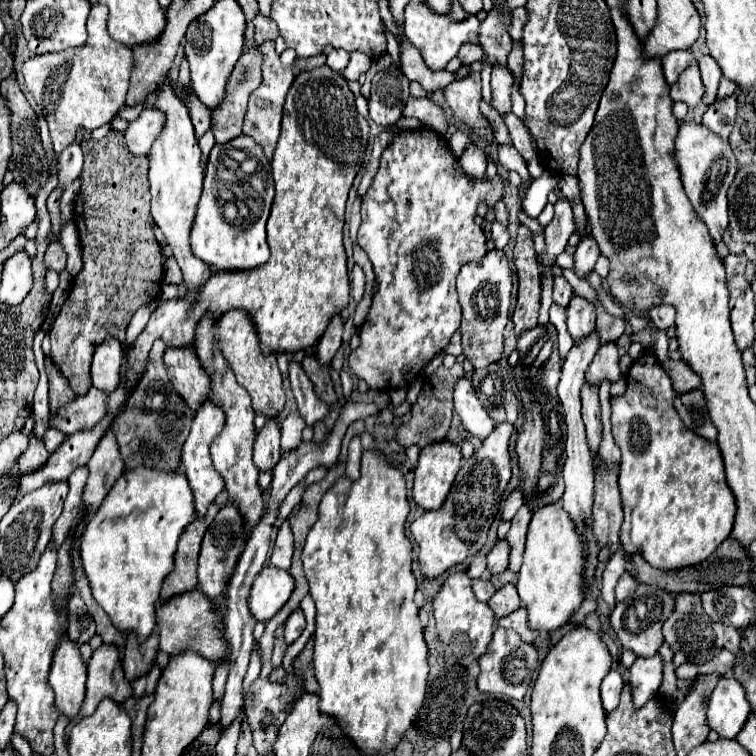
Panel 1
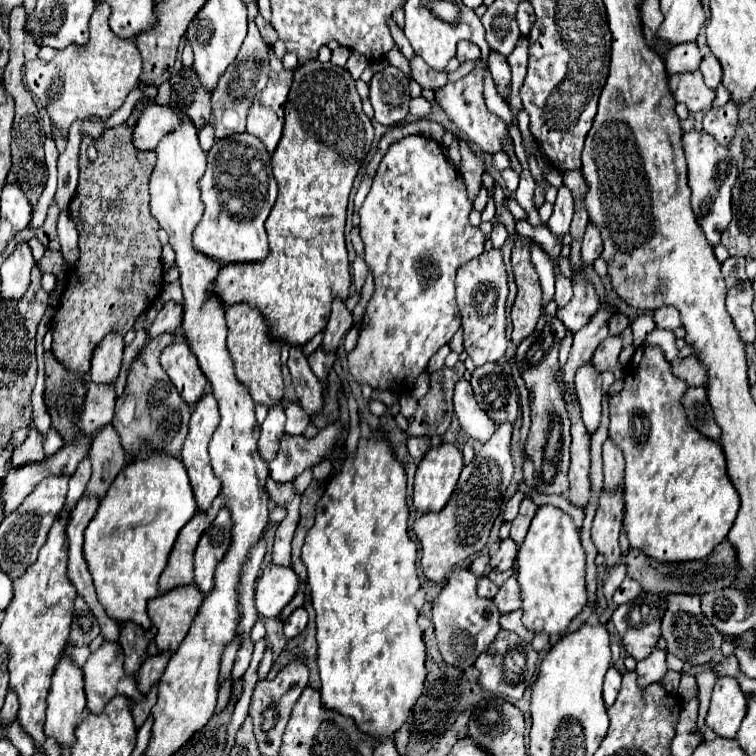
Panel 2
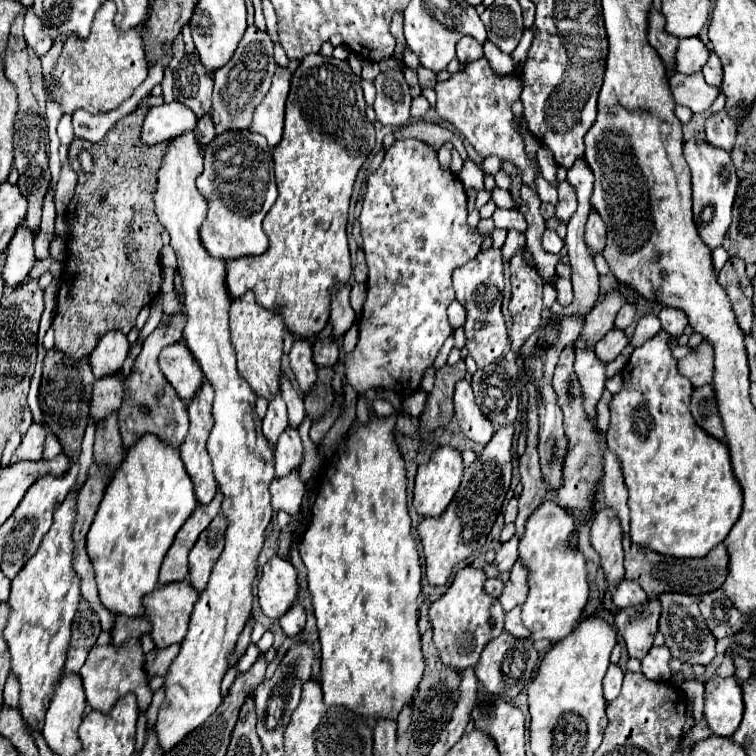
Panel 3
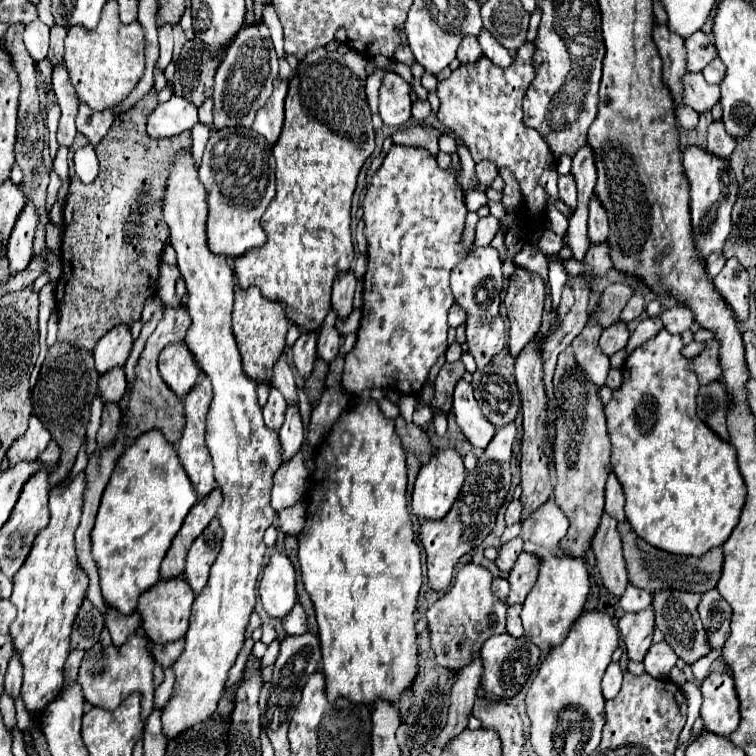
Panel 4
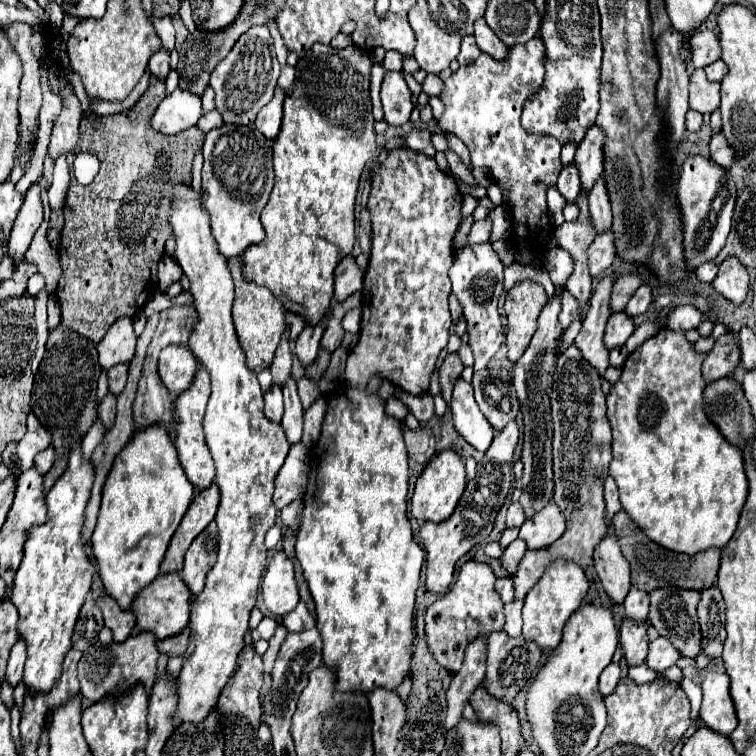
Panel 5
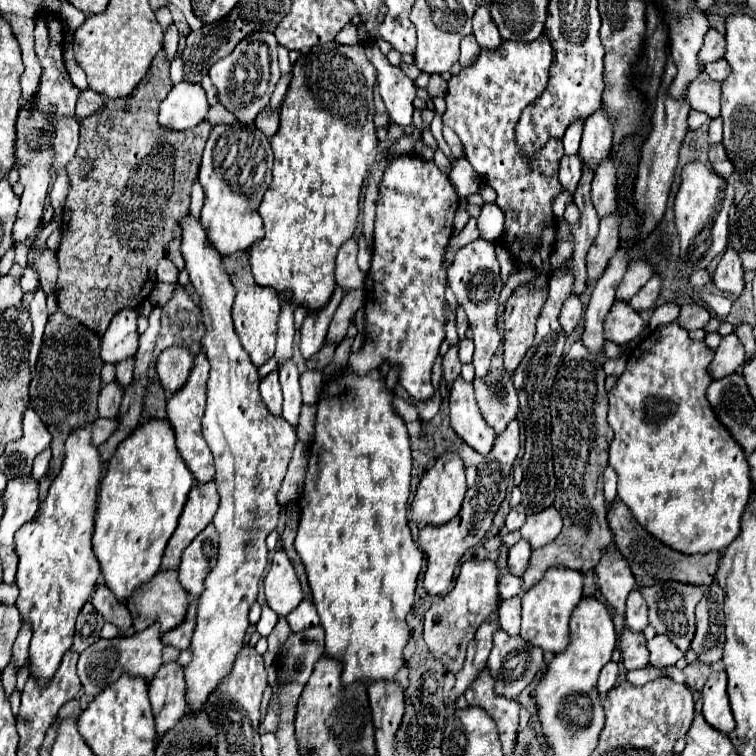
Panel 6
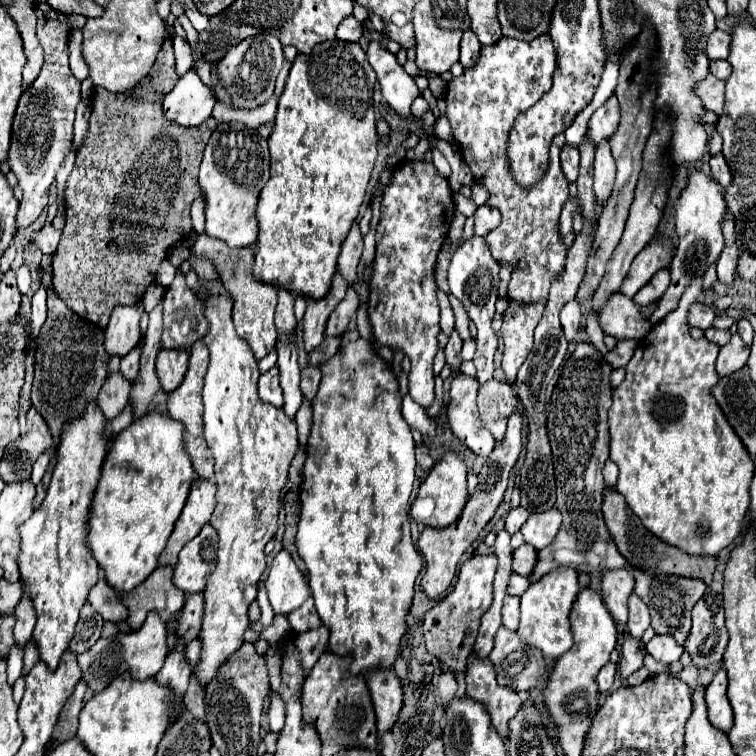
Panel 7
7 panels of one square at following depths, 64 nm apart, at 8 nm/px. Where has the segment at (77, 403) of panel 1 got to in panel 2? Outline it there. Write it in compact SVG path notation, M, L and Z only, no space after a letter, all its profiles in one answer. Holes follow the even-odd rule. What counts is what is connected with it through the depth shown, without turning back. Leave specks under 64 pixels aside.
M88 384L88 396L84 402L84 412L80 412L80 428L86 436L92 436L94 430L112 422L116 408L116 388L114 384Z

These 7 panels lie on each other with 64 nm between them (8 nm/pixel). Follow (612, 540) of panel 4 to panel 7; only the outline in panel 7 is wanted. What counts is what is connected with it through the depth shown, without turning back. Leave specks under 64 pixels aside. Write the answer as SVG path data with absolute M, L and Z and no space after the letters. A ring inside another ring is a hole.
M602 572L602 598L618 624L628 620L628 598L634 592L634 576L630 572Z

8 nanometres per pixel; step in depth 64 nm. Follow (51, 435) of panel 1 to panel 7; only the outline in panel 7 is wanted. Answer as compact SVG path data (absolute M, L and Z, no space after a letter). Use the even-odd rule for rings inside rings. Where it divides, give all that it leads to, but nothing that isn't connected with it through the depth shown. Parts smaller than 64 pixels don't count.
M44 452L44 454L36 460L36 464L34 464L34 468L32 468L32 476L30 476L32 484L38 484L38 482L42 480L42 476L44 476L46 470L48 470L48 464L50 464L50 454Z

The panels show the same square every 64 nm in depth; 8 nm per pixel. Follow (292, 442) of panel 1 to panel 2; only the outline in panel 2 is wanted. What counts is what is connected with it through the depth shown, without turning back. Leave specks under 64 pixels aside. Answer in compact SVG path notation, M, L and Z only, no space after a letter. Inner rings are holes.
M298 400L286 402L286 434L304 434L306 426L310 424L310 416L304 414L304 408L300 408Z

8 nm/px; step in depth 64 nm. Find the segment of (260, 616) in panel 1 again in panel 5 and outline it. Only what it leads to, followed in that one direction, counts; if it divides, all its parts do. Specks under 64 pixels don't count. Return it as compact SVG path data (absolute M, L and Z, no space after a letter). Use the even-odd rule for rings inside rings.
M276 552L262 578L262 596L268 610L282 618L292 612L300 602L298 586L294 580L294 566L284 552Z

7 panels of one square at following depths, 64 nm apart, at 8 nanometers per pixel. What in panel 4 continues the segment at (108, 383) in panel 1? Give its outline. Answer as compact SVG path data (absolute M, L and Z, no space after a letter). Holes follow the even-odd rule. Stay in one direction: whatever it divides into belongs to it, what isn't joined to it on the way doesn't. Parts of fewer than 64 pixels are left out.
M126 324L114 326L94 348L96 370L104 374L114 366L124 366L130 356L132 344L134 344L134 338L130 334L130 328Z

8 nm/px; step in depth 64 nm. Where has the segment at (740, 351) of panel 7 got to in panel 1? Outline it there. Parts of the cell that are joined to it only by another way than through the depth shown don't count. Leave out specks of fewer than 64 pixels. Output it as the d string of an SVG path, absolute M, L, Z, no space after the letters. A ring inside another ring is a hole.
M666 360L664 368L670 374L676 392L680 392L680 394L700 388L700 384L702 384L700 376L692 368L688 368L688 364L684 360Z

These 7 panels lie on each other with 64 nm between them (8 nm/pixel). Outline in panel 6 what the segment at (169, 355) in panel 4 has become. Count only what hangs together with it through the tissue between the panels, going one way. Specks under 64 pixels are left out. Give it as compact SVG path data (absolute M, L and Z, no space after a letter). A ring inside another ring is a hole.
M170 346L160 352L156 360L156 372L160 384L168 392L176 392L188 380L188 372L192 368L192 352L182 346Z

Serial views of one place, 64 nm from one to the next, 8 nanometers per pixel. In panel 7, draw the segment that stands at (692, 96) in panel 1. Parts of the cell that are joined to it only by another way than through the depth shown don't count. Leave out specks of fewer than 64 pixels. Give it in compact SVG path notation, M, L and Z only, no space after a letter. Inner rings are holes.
M708 74L706 80L702 80L694 86L694 92L702 98L706 110L712 110L720 116L720 112L724 108L724 80L716 80L714 76Z

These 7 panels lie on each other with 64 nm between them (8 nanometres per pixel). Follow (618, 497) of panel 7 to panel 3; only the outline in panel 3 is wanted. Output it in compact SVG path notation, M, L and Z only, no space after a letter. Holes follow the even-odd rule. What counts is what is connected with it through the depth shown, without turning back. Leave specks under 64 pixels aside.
M626 534L624 568L626 568L626 580L638 582L648 596L658 596L662 592L684 592L684 594L700 596L720 588L720 582L724 582L726 568L728 568L728 552L724 550L724 544L718 544L718 548L710 550L704 558L672 558L672 556L652 552L646 546L634 544L630 540L630 534Z

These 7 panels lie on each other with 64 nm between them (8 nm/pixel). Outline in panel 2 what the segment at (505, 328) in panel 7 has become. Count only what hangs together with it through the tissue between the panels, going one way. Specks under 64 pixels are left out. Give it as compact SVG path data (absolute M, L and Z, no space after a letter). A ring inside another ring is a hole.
M520 236L516 240L512 248L512 270L518 286L518 294L512 304L512 342L518 346L534 332L538 318L542 316L542 290L538 274L530 262L528 238Z

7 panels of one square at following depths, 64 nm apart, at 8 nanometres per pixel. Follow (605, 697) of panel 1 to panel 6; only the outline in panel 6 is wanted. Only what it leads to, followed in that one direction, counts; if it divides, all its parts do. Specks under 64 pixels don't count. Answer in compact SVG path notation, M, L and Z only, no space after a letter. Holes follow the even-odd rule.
M608 662L600 670L600 676L598 676L598 692L606 694L608 690L612 690L614 684L616 684L616 676L618 676L618 664L616 662Z

